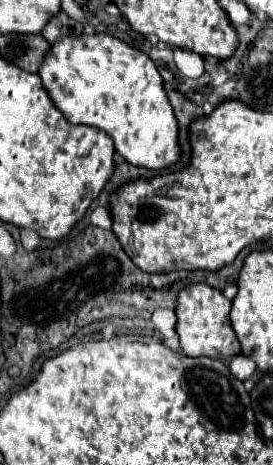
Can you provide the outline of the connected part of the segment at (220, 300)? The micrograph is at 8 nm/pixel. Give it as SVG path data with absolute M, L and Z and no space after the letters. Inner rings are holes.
M190 285L180 291L176 305L176 333L180 337L180 351L188 357L214 357L214 359L232 359L240 353L238 337L230 327L230 299L222 291L208 285Z

